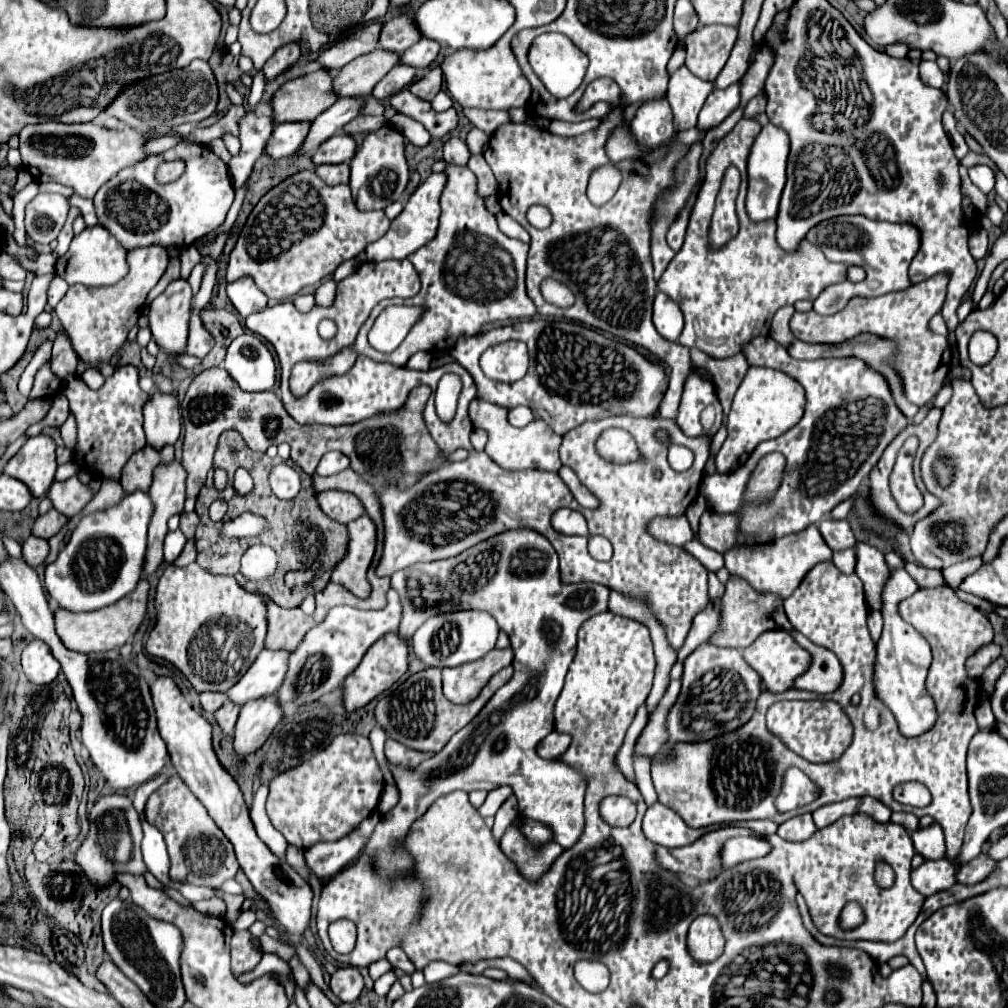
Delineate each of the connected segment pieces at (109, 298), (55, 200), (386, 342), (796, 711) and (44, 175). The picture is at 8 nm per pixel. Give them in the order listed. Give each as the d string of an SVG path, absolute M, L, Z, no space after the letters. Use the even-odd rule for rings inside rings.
M157 245L135 249L127 257L129 257L129 273L119 283L109 287L73 285L55 307L55 313L63 329L67 331L73 349L83 361L91 365L97 365L99 361L107 363L111 355L127 341L127 333L135 327L149 291L157 285L169 263L167 251Z
M39 193L25 207L27 235L37 243L51 243L53 239L57 239L67 213L67 197L57 193Z
M387 307L369 331L369 343L383 353L391 353L405 339L407 331L419 321L423 307Z
M777 701L767 711L767 727L781 737L795 753L811 763L827 763L839 759L851 745L851 721L843 707L835 701Z
M37 123L27 125L19 133L19 151L23 159L23 167L33 175L35 181L41 183L59 183L71 187L77 195L85 199L93 199L97 189L107 183L119 169L129 167L141 161L145 155L141 151L143 137L133 129L109 131L95 123Z

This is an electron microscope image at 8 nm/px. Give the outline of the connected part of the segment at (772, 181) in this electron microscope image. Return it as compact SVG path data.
M767 123L757 135L749 153L749 161L747 161L747 169L749 169L747 213L753 221L765 221L765 219L777 217L775 203L780 202L786 183L787 155L789 155L789 135L783 129Z

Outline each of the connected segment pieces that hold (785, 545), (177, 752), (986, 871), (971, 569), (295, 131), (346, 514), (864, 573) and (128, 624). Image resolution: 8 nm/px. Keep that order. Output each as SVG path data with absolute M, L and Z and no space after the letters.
M811 525L801 533L781 537L773 543L767 543L765 547L761 545L755 549L749 549L747 546L733 548L724 554L724 562L731 574L745 579L757 591L773 593L773 595L779 595L781 599L787 599L797 589L797 585L801 583L805 573L813 565L831 559L831 555L833 555L833 551L823 541L819 529L815 525Z
M157 675L149 683L157 721L159 721L159 733L167 743L171 763L177 771L177 775L187 783L191 791L195 791L195 797L205 805L211 819L217 823L217 827L225 833L225 837L233 843L237 861L241 869L245 871L247 879L255 887L255 891L267 899L275 919L297 939L303 937L303 933L309 927L311 919L311 903L313 903L313 891L309 883L283 859L275 857L269 847L257 837L253 823L249 819L249 809L245 805L243 793L237 785L237 781L223 769L223 765L217 759L217 753L213 749L211 741L211 723L201 715L195 713L193 707L183 697L181 689L175 685L173 677L169 675Z
M983 843L983 853L979 853L971 863L963 863L963 867L959 867L959 875L957 875L957 883L963 885L975 885L983 879L987 879L987 875L991 875L991 869L995 869L995 859L991 859L989 853L991 843Z
M981 557L967 559L967 561L963 561L963 563L955 563L955 565L947 567L947 569L943 569L943 577L945 577L945 581L947 581L951 587L957 587L967 575L975 573L981 565L983 565L983 559L981 559Z
M295 121L295 123L279 123L275 125L275 131L271 135L271 139L267 141L265 151L273 157L273 159L281 159L281 157L289 157L293 153L299 151L299 147L303 145L303 139L307 137L307 131L311 129L311 121Z
M339 489L321 491L319 505L331 519L335 519L339 523L349 523L365 513L359 497L355 497L349 491L339 491Z
M859 543L857 547L857 567L855 573L865 585L865 601L873 611L881 611L883 607L883 583L887 583L887 575L891 575L889 565L881 551L871 545Z
M141 579L135 587L135 593L119 599L117 603L91 611L91 613L71 613L67 609L55 611L55 629L65 647L77 651L77 653L99 653L99 651L111 651L123 647L141 627L145 613L147 613L147 595L149 595L149 583L147 579Z

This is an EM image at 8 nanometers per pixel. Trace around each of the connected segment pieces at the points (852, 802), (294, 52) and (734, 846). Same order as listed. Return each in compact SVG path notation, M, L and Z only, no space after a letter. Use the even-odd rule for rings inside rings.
M847 799L847 801L841 801L841 803L823 805L817 811L813 811L813 821L821 829L821 827L827 827L827 825L835 823L843 815L857 813L857 809L859 809L859 799Z
M291 43L291 45L285 45L283 49L279 49L263 67L263 73L265 73L265 81L273 81L277 79L281 73L285 73L287 69L291 69L297 59L299 59L301 51L299 51L299 45L297 43Z
M733 837L723 843L719 851L719 861L723 863L723 867L731 867L735 863L763 857L769 851L771 851L769 843L761 837Z

